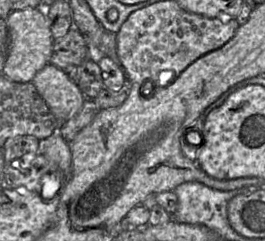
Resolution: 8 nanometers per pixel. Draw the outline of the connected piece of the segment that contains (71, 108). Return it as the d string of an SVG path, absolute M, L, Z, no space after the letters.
M47 64L32 83L59 122L59 127L82 108L86 97L64 70Z

